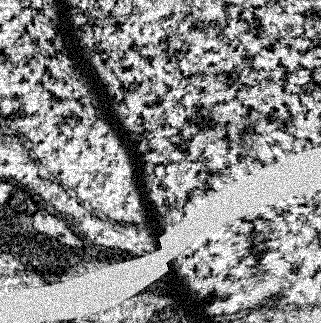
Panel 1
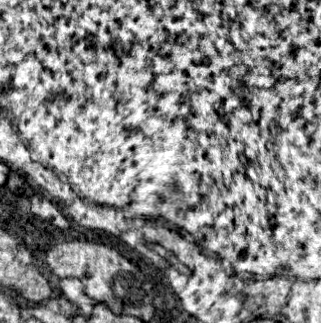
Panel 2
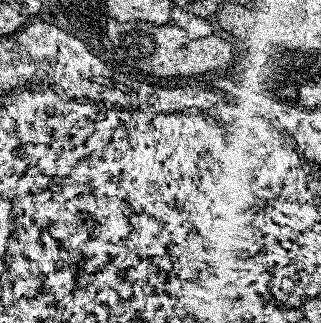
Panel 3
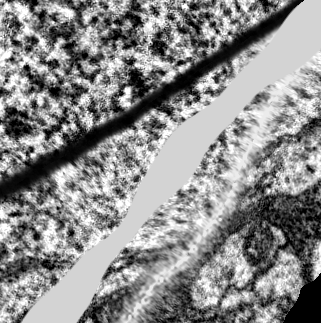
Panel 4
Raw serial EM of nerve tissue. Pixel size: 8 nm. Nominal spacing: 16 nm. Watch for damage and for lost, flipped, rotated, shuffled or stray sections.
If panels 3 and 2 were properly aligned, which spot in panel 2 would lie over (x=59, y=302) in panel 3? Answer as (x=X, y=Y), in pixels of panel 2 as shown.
(x=268, y=64)

